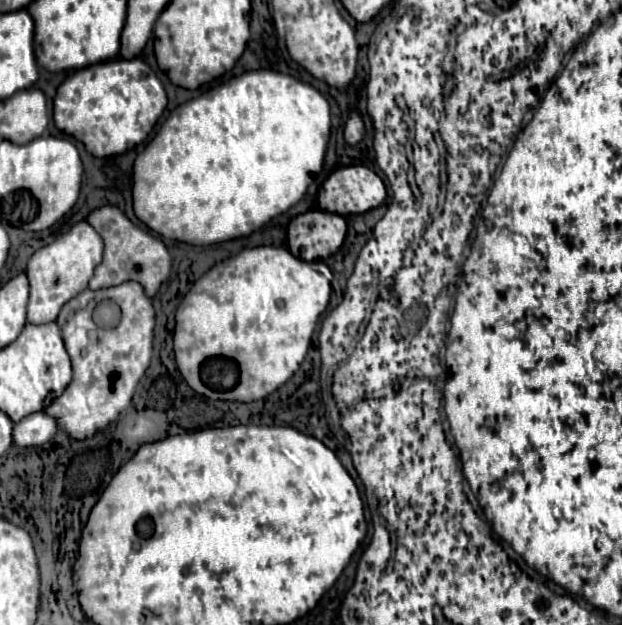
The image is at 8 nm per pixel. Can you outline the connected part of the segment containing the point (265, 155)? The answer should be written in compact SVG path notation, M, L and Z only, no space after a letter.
M251 70L251 72L245 72L237 78L231 78L227 84L215 86L211 92L207 92L199 98L193 98L193 100L181 104L179 108L175 108L171 112L171 116L165 120L165 124L159 128L155 138L137 156L135 166L133 166L133 210L135 210L135 216L145 226L155 230L157 234L161 234L165 238L179 240L179 242L195 244L195 246L209 246L209 244L249 236L251 232L259 230L263 224L267 224L271 218L287 212L293 204L297 204L303 198L303 194L307 192L307 186L313 182L315 174L319 174L323 168L325 148L327 148L327 140L329 140L329 128L331 128L329 104L321 96L321 92L315 90L313 86L299 82L291 76L273 72L273 70Z

